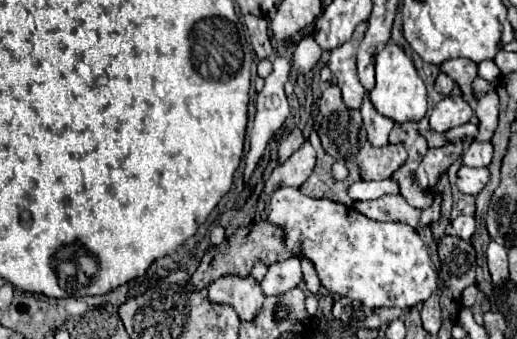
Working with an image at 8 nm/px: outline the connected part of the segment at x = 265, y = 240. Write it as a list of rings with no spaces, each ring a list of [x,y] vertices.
[[[269,220],[251,222],[249,226],[239,228],[223,244],[209,248],[207,254],[203,256],[199,268],[193,272],[191,282],[193,282],[195,288],[207,288],[213,280],[217,280],[217,278],[221,278],[225,274],[247,276],[251,272],[255,260],[263,260],[265,264],[275,264],[275,262],[287,260],[291,256],[293,256],[293,252],[289,252],[289,248],[285,248],[285,230],[281,226],[275,226]]]

